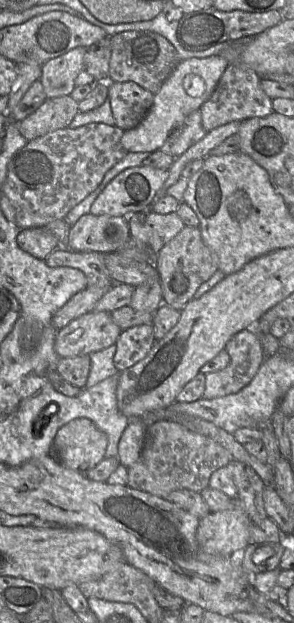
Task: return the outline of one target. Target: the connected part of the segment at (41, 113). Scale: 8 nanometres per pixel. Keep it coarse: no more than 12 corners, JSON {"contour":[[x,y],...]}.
{"contour":[[71,95],[48,98],[18,123],[31,141],[67,128],[79,112]]}

